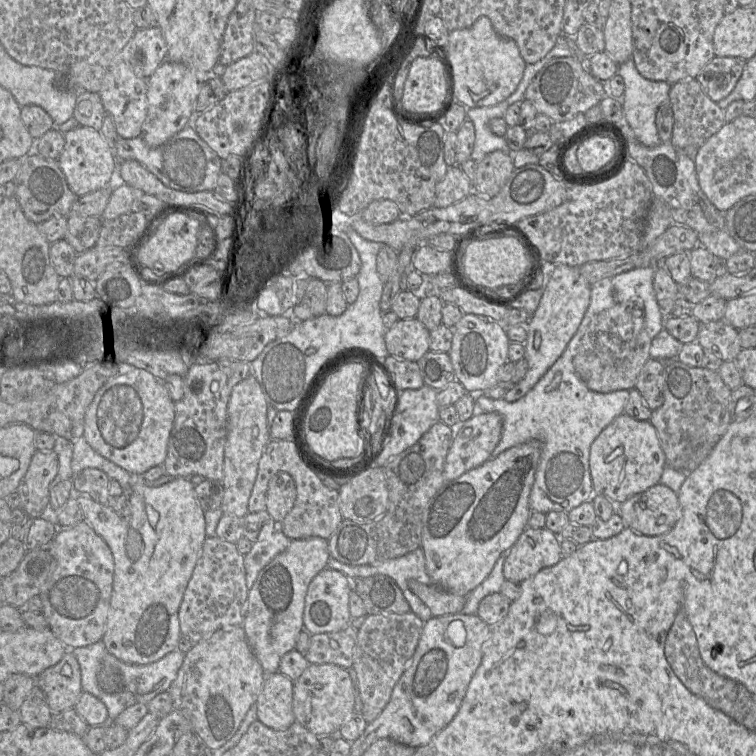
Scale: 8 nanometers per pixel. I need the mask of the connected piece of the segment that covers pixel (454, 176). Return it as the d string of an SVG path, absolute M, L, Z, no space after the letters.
M459 165L450 166L435 188L433 207L445 208L457 203L473 191L473 185Z

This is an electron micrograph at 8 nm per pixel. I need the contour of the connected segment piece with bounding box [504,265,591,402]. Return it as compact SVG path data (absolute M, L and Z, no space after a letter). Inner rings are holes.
M556 265L543 288L539 306L528 321L528 334L524 342L524 358L528 363L526 375L504 396L514 402L527 394L547 370L562 355L578 330L590 304L591 285L582 277L579 267Z

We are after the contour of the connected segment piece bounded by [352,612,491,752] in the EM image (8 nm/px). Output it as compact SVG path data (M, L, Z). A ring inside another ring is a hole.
M447 614L432 617L424 623L411 662L392 690L391 698L382 713L369 723L363 734L352 743L363 744L364 752L377 740L390 738L396 742L419 748L429 743L457 714L468 685L482 660L482 648L491 627L477 614Z

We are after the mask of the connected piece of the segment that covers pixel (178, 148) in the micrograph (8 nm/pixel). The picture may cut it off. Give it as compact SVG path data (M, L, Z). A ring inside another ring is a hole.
M186 125L180 132L156 147L149 146L142 136L119 138L117 158L121 161L135 160L153 173L165 186L190 193L213 191L222 172L222 159L201 139L191 125Z

